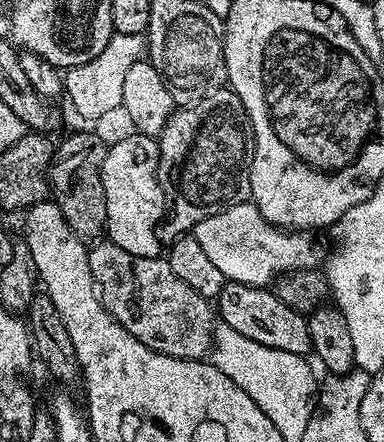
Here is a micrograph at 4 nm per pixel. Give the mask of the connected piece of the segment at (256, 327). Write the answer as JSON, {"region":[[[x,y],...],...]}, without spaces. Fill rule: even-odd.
{"region":[[[226,281],[223,291],[215,298],[215,309],[224,325],[239,331],[239,335],[247,335],[247,339],[255,339],[255,343],[263,343],[263,347],[302,355],[313,348],[306,314],[283,303],[272,288]]]}

